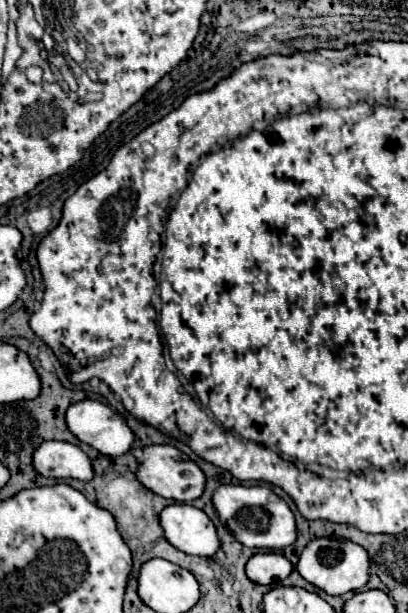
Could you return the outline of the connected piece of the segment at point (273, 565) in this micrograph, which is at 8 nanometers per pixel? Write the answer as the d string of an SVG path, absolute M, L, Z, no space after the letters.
M257 553L245 565L247 577L259 585L273 585L275 581L283 581L291 571L293 565L281 553Z

